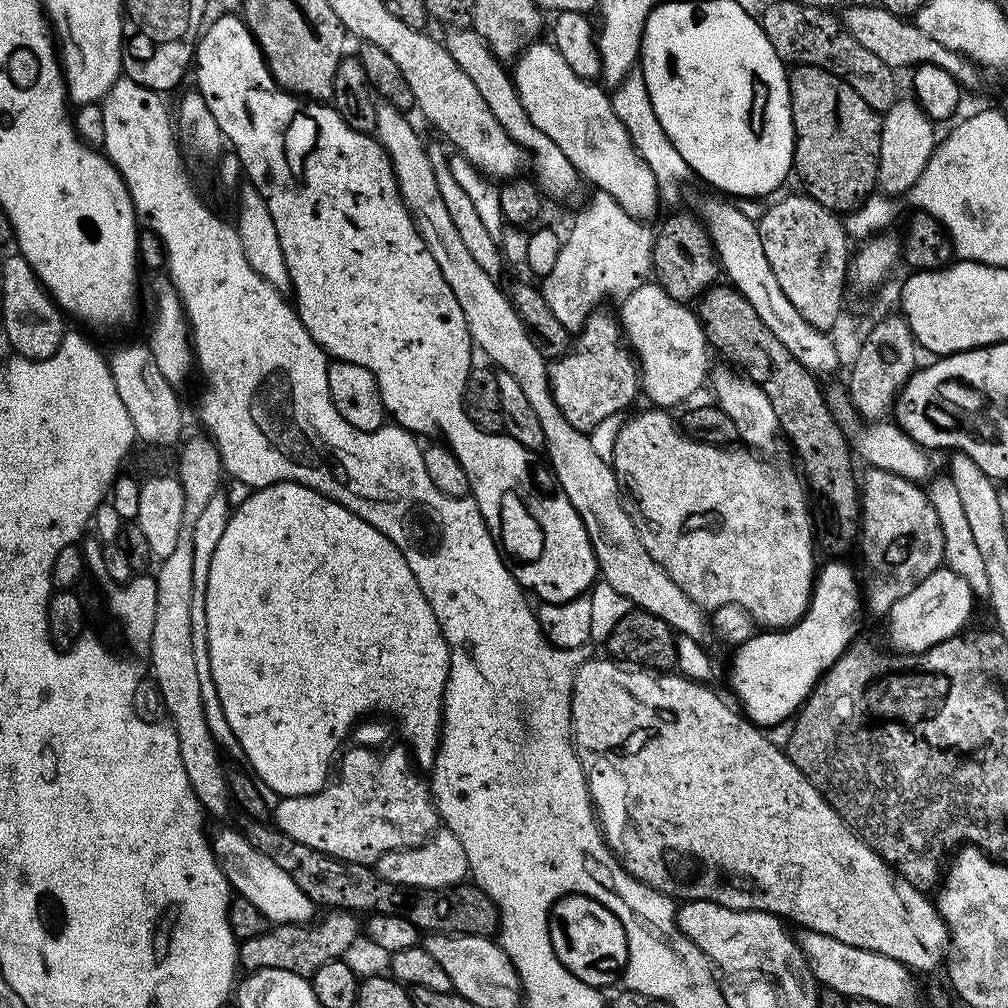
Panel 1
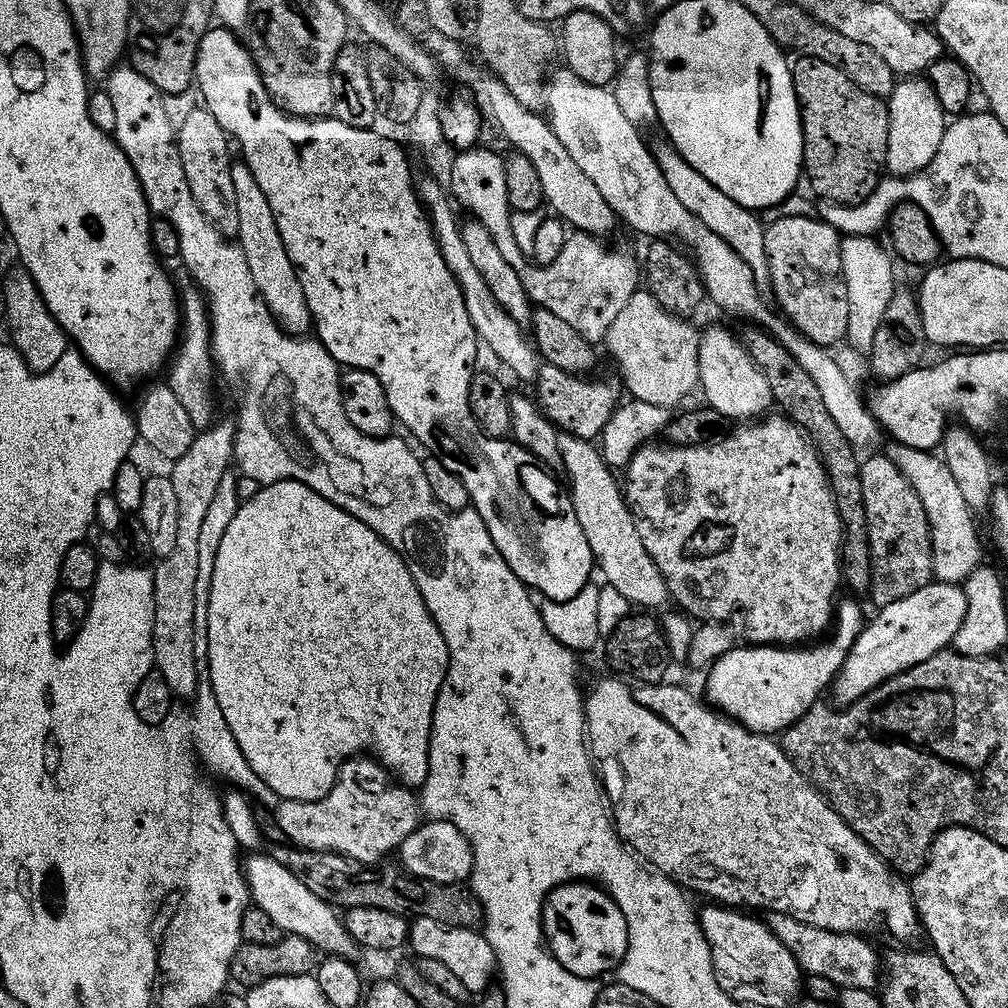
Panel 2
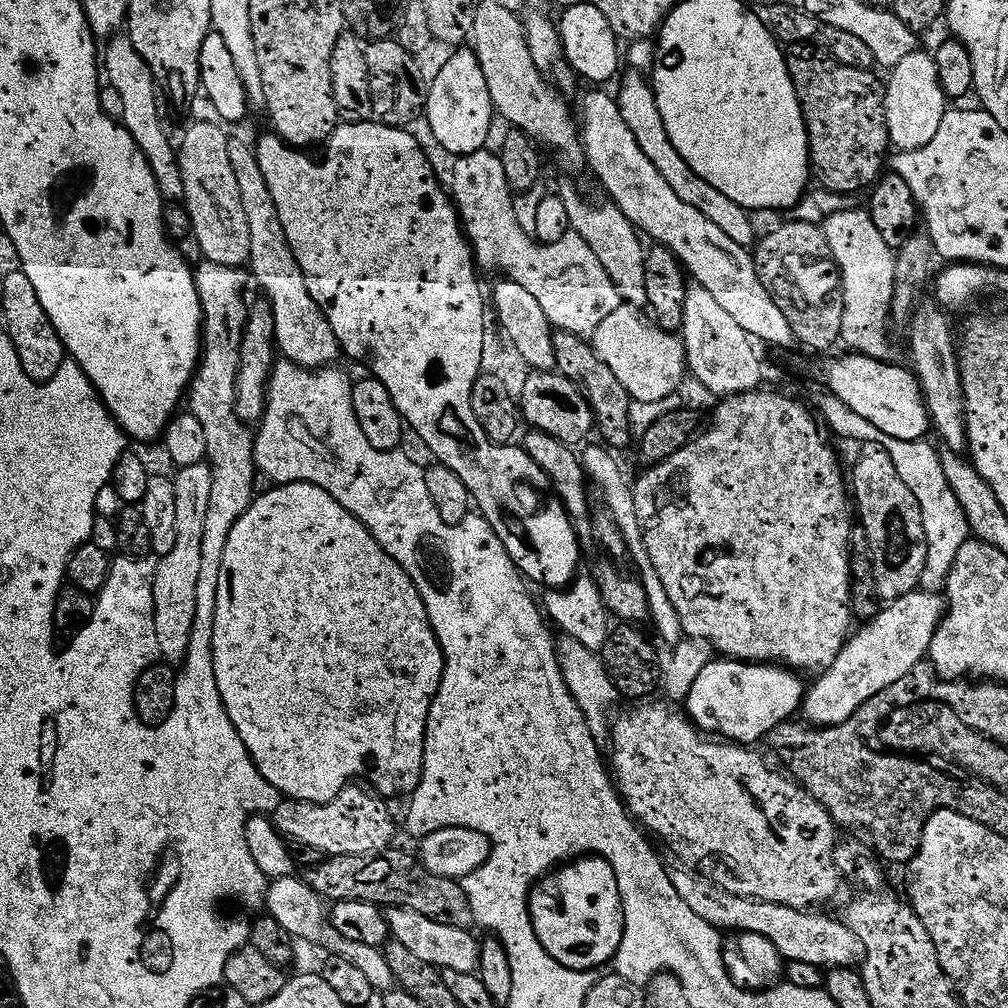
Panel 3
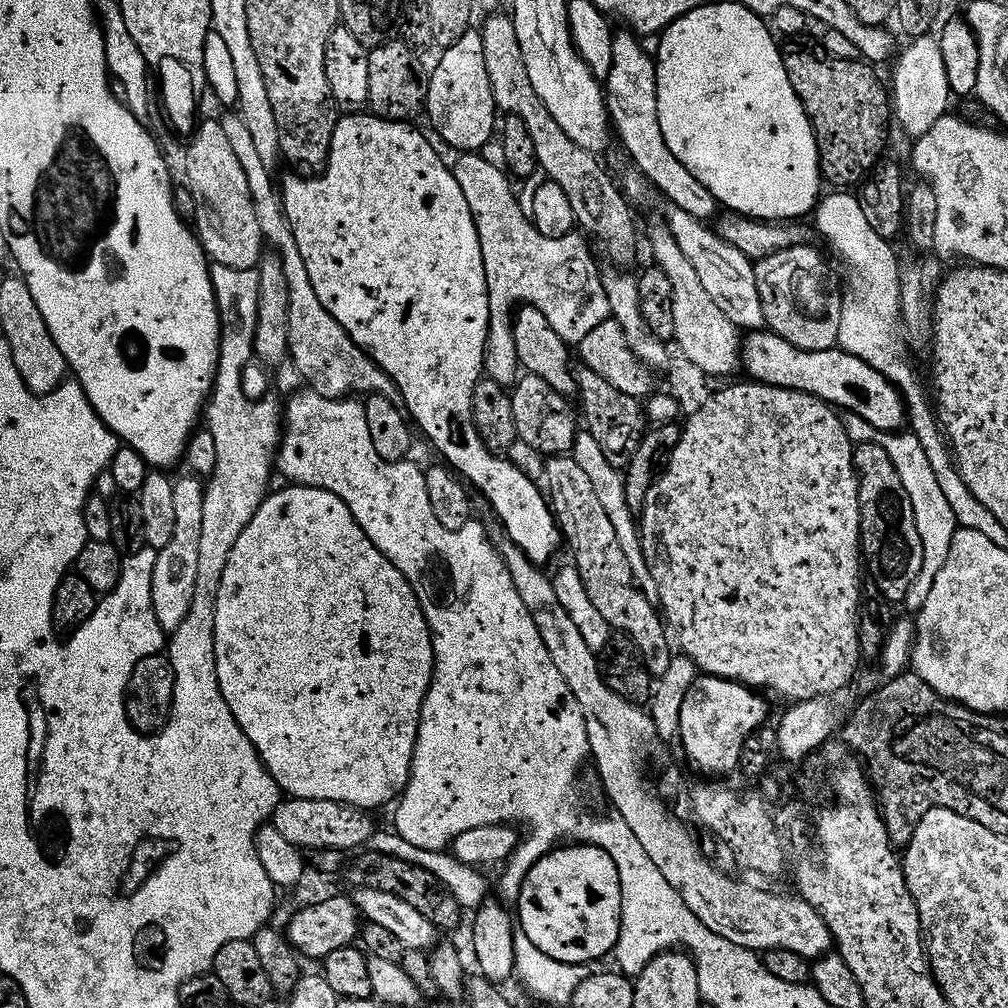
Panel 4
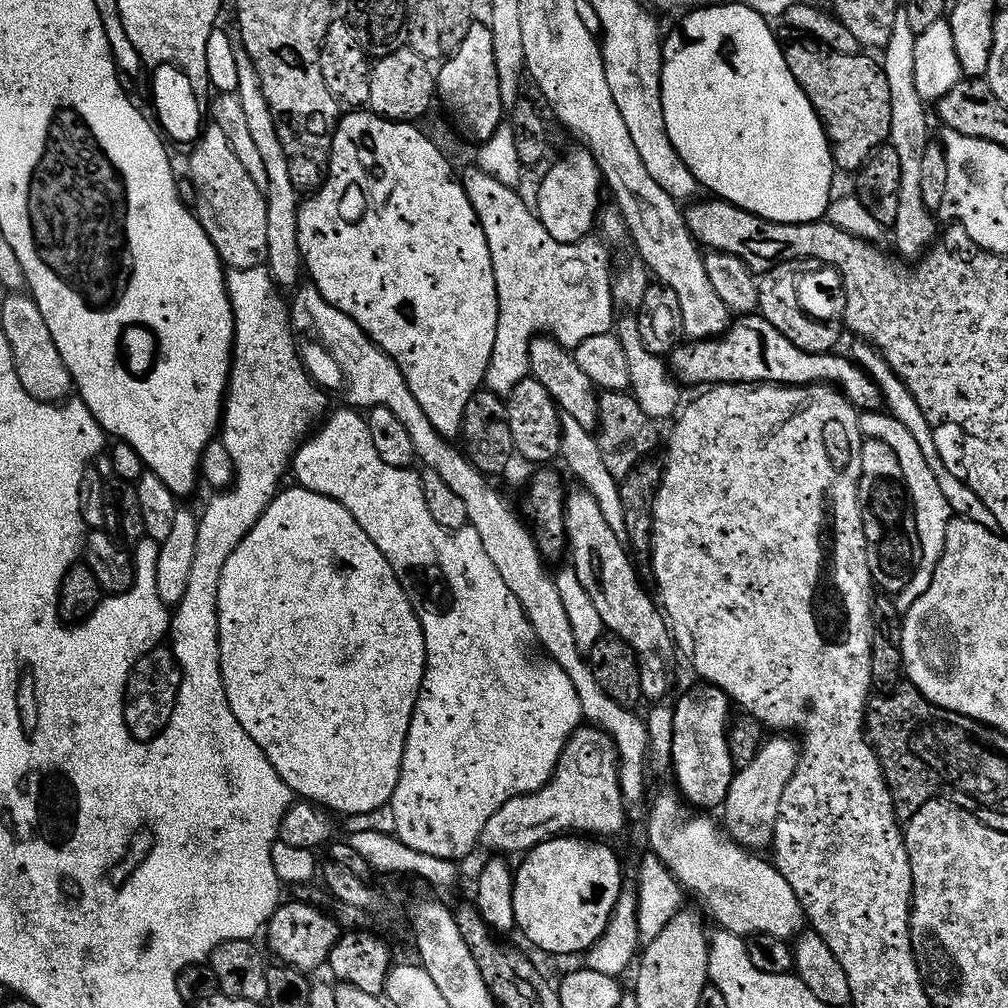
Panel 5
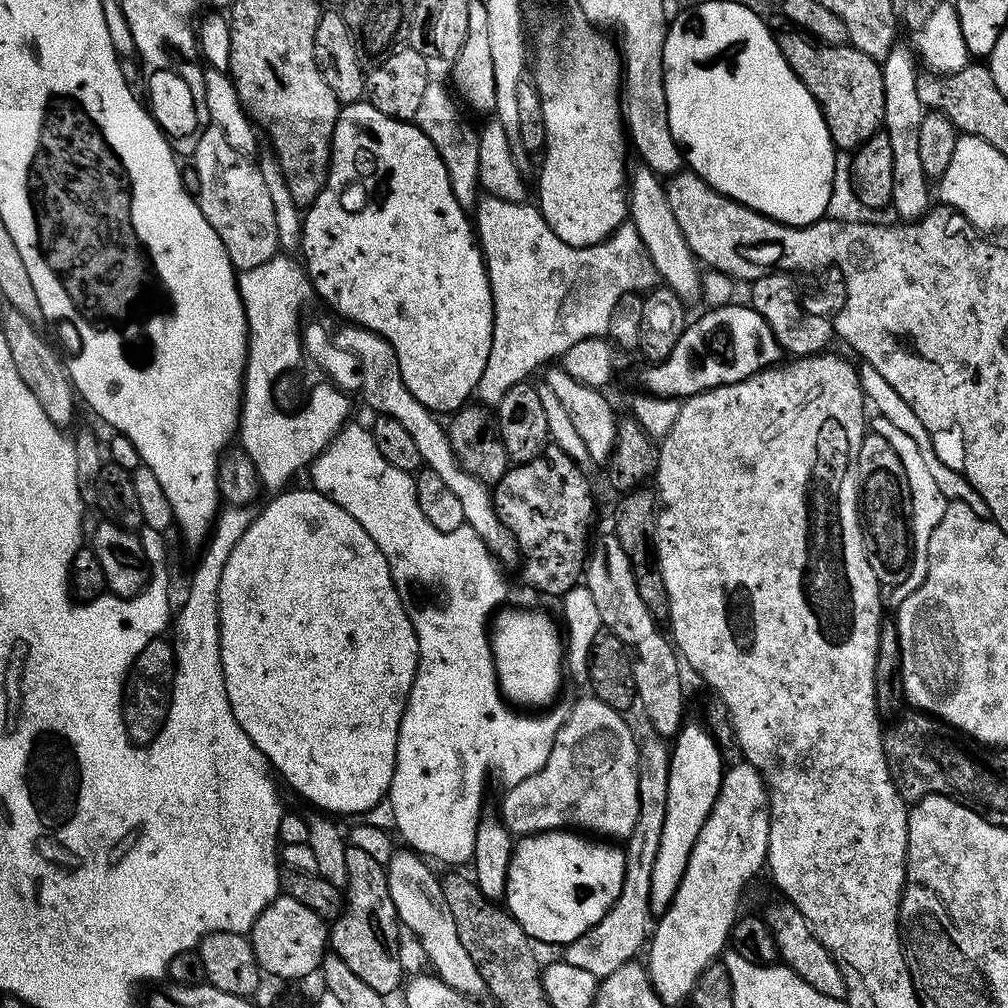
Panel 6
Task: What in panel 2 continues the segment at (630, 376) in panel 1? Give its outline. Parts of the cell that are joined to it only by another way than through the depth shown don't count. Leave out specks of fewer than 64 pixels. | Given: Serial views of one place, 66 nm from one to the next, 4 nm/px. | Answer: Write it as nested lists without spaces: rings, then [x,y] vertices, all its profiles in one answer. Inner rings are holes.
[[[541,363],[536,369],[534,399],[544,417],[561,433],[595,441],[618,407],[616,388],[608,380],[588,380],[587,375],[558,370],[558,366]]]

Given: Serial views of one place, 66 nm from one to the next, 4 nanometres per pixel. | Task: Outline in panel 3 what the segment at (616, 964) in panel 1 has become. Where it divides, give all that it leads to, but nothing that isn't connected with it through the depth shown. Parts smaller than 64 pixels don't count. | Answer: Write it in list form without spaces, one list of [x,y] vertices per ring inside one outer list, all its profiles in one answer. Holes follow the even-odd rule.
[[[585,854],[547,871],[528,894],[528,913],[538,942],[562,966],[599,969],[615,957],[624,933],[618,882],[610,862]]]

